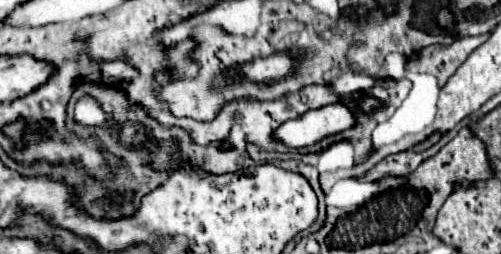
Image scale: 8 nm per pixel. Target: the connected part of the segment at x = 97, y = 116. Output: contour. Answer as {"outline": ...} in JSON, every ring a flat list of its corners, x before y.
{"outline":[[80,100,74,110,74,120,88,126,98,126,110,122,110,116,104,110,100,110,94,100]]}

